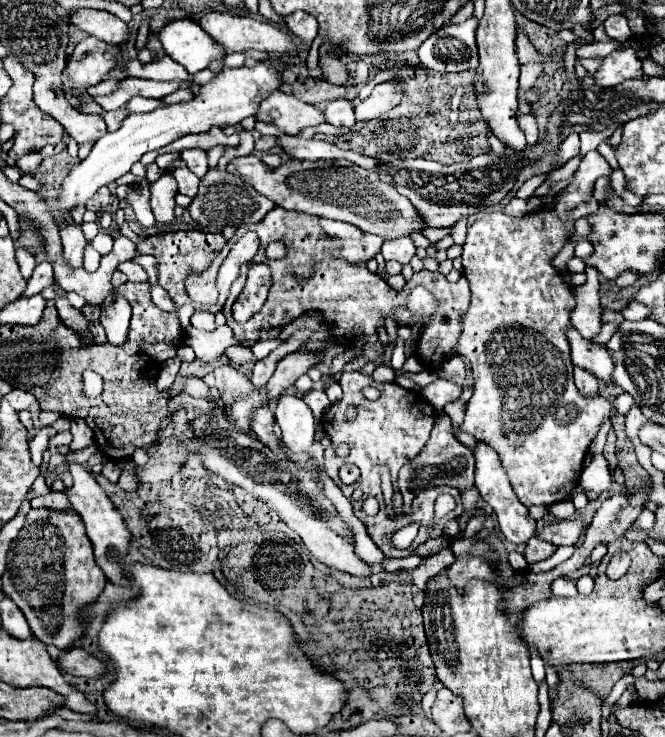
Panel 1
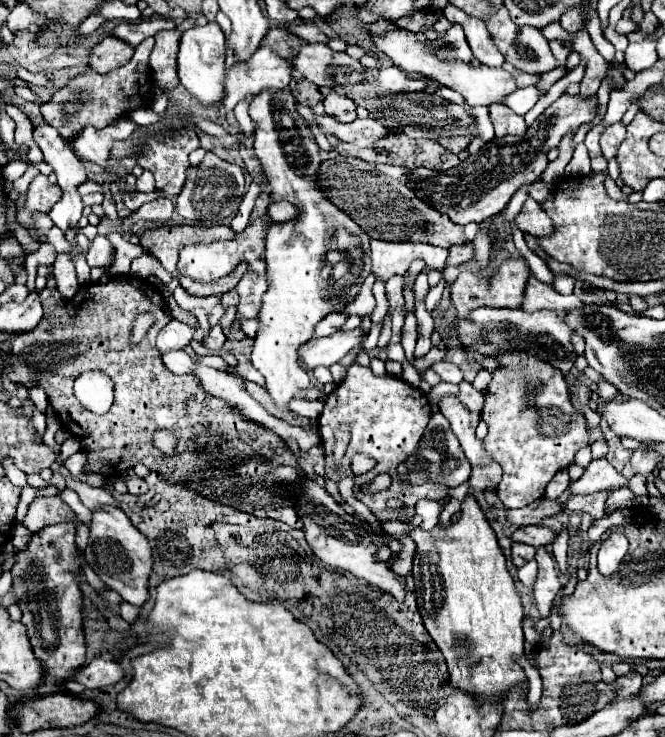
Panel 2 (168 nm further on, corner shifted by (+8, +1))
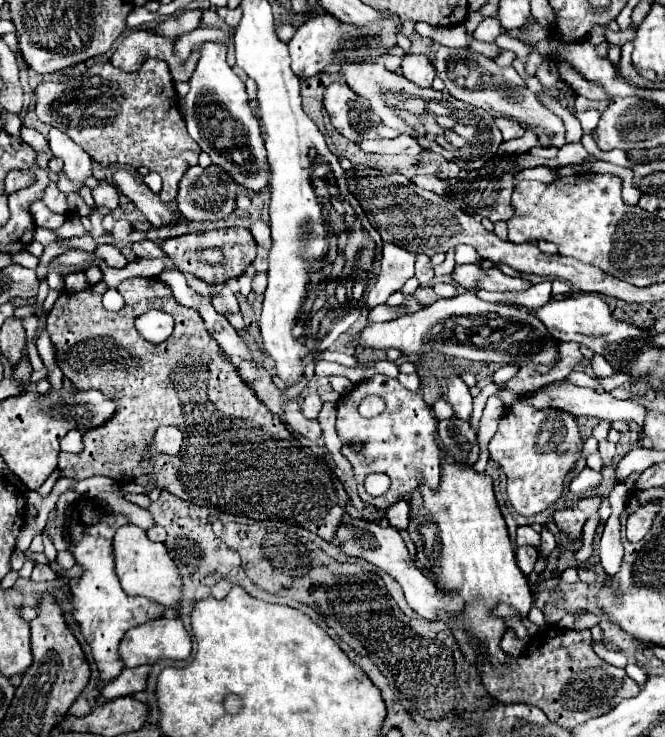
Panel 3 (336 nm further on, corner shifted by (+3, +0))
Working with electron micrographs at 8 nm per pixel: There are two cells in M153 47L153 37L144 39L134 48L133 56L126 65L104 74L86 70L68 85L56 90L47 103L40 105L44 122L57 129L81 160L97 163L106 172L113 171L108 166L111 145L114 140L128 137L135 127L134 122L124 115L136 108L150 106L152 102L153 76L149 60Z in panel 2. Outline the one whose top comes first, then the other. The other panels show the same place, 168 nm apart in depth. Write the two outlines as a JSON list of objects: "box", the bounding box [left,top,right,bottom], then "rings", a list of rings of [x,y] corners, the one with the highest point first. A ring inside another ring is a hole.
[{"box":[40,38,154,142],"rings":[[[146,38],[134,48],[133,56],[126,65],[109,73],[96,73],[86,70],[75,79],[56,90],[51,99],[40,105],[44,122],[57,129],[59,134],[69,142],[82,127],[91,126],[102,129],[124,117],[127,112],[151,105],[153,89],[149,60],[154,47],[154,38]]]},{"box":[69,117,134,172],"rings":[[[124,117],[102,129],[82,127],[72,139],[69,139],[69,146],[81,160],[97,163],[106,172],[112,172],[113,169],[108,166],[111,145],[114,140],[128,137],[134,127],[134,122]]]}]

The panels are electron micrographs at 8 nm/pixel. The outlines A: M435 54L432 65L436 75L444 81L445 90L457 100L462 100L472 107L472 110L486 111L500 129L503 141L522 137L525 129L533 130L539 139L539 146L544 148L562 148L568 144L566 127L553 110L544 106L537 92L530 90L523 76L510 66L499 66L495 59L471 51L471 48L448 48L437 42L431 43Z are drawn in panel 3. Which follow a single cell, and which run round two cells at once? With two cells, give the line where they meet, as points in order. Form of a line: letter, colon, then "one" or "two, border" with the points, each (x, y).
A: two, border (493, 120), (496, 117), (503, 116), (517, 121), (525, 128)

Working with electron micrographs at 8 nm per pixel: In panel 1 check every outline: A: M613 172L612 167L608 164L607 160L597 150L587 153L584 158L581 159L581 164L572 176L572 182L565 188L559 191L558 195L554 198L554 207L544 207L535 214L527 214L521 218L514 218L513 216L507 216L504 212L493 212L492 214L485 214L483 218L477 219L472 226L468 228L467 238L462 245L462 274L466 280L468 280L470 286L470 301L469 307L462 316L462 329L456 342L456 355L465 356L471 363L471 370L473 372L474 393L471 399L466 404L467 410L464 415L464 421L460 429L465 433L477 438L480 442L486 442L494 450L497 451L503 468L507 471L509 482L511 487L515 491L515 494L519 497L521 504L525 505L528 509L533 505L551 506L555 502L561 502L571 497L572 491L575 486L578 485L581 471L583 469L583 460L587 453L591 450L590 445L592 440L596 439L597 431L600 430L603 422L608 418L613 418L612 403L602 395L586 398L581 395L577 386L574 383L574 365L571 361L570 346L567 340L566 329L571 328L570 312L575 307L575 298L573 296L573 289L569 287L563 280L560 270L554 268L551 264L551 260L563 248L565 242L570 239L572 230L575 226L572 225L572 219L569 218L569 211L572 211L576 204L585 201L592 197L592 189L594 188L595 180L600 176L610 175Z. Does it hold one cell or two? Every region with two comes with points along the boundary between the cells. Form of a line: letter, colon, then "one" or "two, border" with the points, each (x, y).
A: one

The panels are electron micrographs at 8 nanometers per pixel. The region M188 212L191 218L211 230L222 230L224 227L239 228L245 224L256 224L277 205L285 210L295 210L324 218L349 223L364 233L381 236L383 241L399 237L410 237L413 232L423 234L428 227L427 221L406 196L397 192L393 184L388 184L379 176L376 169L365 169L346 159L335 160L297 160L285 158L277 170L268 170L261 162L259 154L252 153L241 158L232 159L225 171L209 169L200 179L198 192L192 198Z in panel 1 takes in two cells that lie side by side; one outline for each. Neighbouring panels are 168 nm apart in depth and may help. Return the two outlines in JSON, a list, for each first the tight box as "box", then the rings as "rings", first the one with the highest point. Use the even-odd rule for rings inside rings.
[{"box":[227,153,428,241],"rings":[[[252,153],[232,159],[227,169],[285,210],[349,223],[364,233],[381,236],[383,241],[410,237],[413,232],[423,234],[428,227],[413,203],[397,192],[393,184],[384,182],[376,169],[365,169],[346,159],[310,161],[285,158],[277,170],[268,170],[260,155]]]},{"box":[188,168,276,230],"rings":[[[216,168],[209,169],[205,176],[200,179],[198,192],[192,198],[188,212],[191,218],[211,230],[222,230],[224,227],[239,228],[245,224],[256,224],[265,218],[265,215],[276,205],[269,198],[263,196],[251,186],[246,184],[237,173],[228,172],[228,169],[221,172]]]}]

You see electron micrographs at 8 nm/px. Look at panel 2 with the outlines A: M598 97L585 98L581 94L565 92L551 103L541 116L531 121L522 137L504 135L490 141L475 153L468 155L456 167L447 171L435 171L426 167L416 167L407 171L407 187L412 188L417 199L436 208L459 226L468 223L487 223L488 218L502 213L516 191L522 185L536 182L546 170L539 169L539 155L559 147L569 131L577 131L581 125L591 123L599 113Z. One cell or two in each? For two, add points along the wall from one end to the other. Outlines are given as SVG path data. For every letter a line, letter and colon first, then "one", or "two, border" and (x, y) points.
A: one

